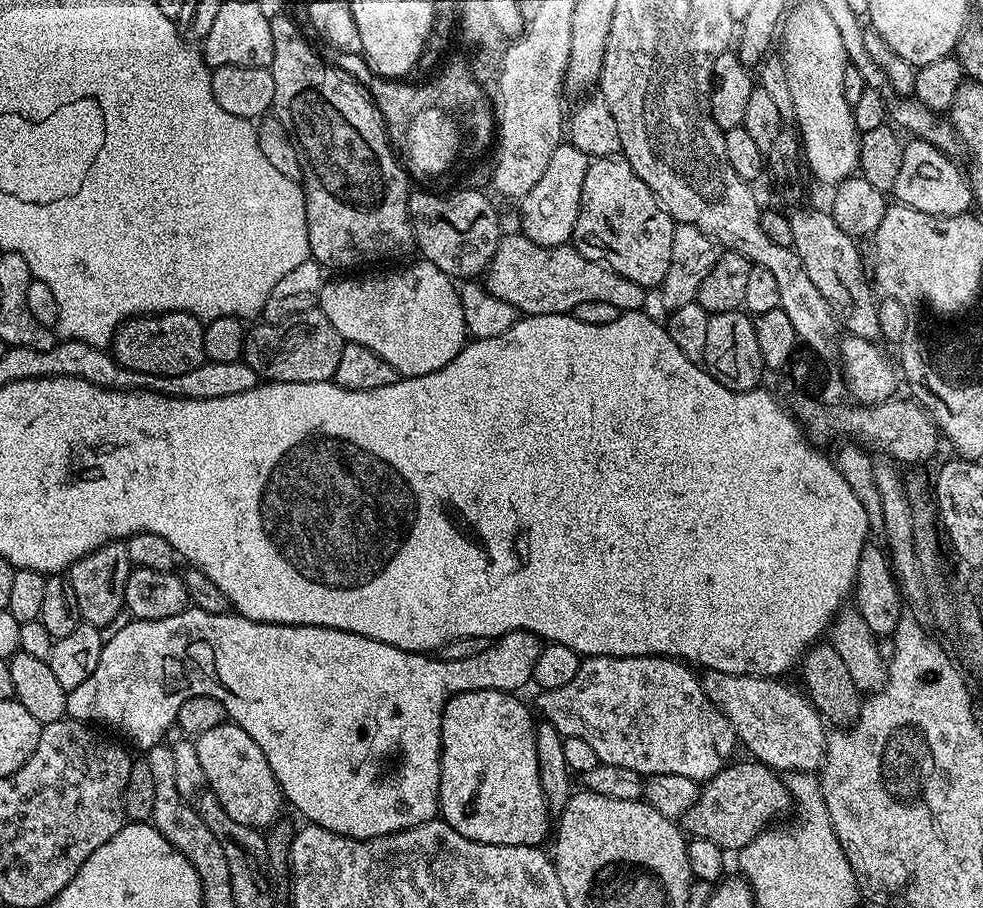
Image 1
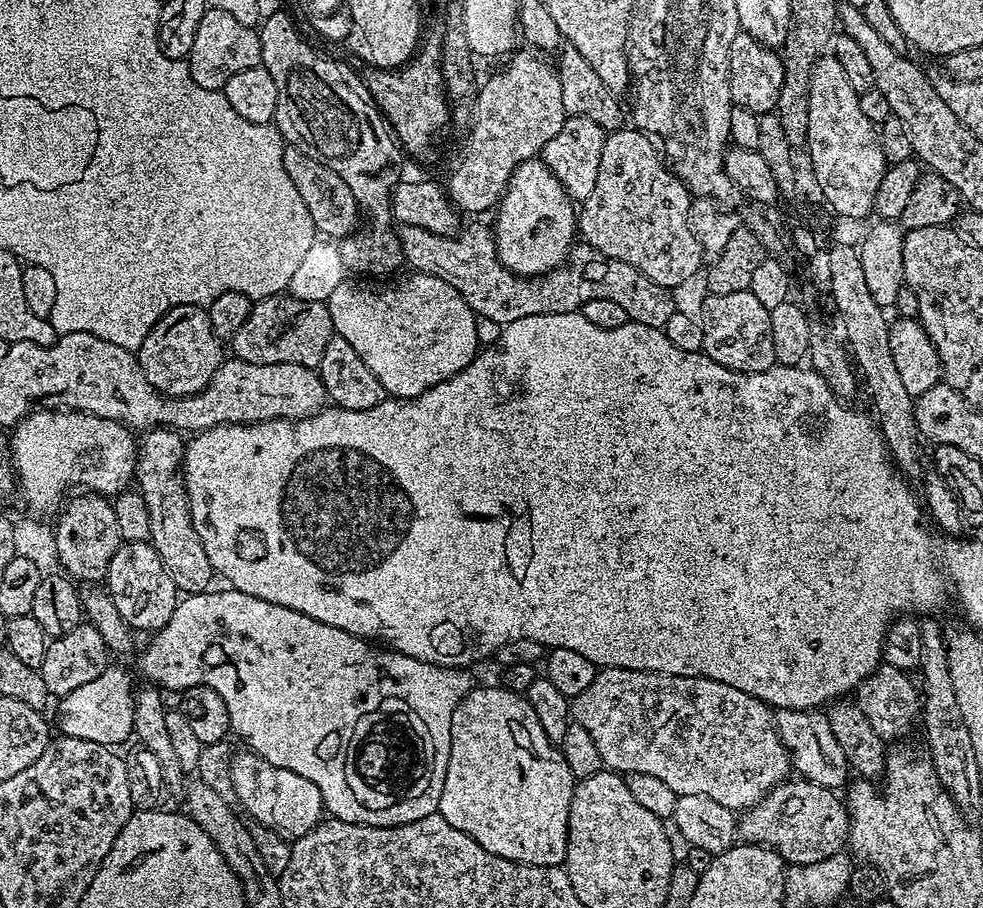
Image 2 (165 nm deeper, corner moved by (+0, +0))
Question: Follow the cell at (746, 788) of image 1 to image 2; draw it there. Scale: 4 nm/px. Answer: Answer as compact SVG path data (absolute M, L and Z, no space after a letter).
M789 778L783 784L779 784L774 790L770 790L766 794L764 800L759 800L753 808L743 809L738 816L738 836L745 844L765 844L768 848L773 848L784 859L785 865L804 865L808 863L820 862L823 859L830 858L831 855L838 855L848 843L848 806L843 799L840 800L833 789L826 786L818 786L814 782L803 778Z

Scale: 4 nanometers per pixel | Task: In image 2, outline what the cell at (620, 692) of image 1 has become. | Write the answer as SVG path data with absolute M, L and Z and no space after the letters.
M602 668L597 671L594 682L590 682L586 690L582 690L582 694L571 697L570 716L578 726L583 726L589 732L590 738L594 738L594 743L598 745L598 754L602 754L605 769L621 774L629 772L654 774L654 778L666 782L666 786L670 786L670 790L674 790L677 796L702 794L706 798L714 798L714 802L719 802L721 806L743 810L753 808L759 800L766 798L770 790L783 784L790 776L790 753L776 729L773 709L742 690L734 690L734 686L726 686L726 682L718 682L701 676L667 676L657 672L639 672L625 668Z

